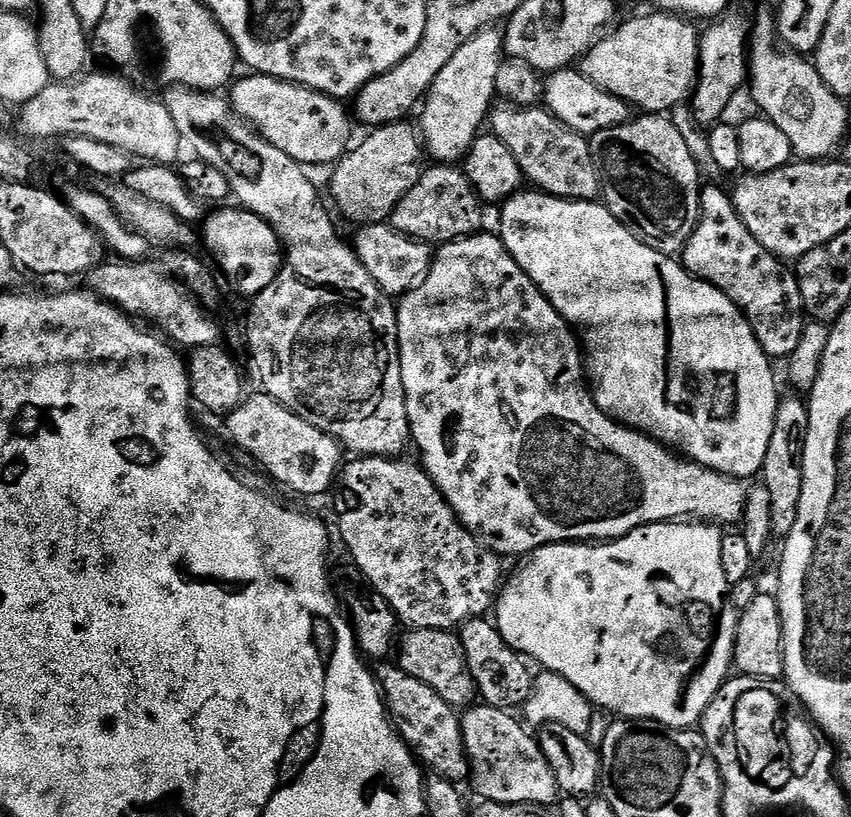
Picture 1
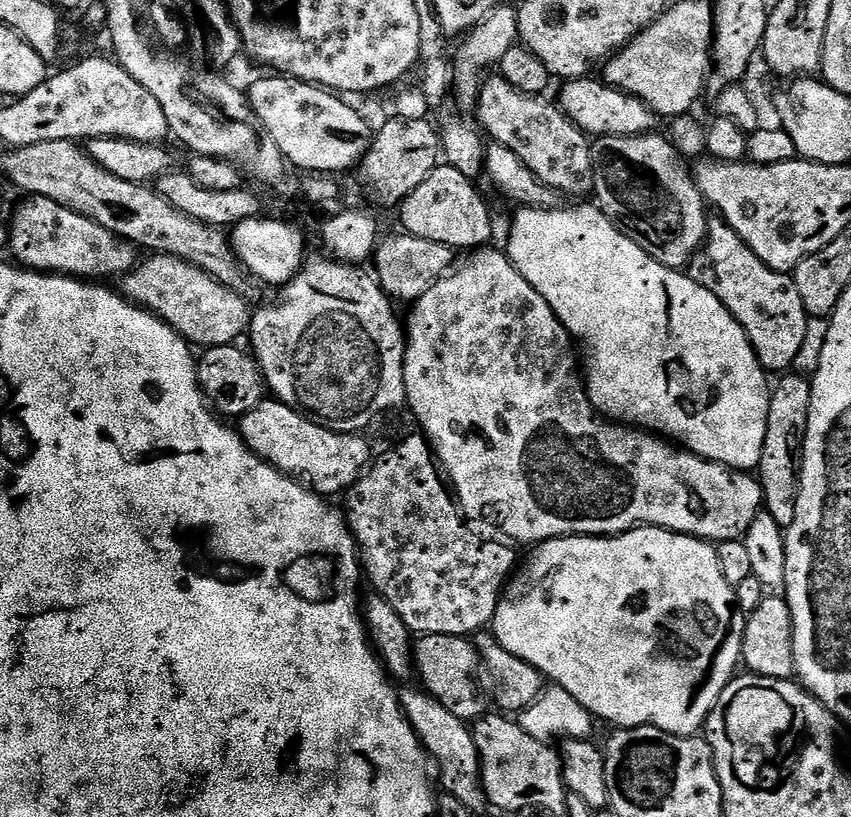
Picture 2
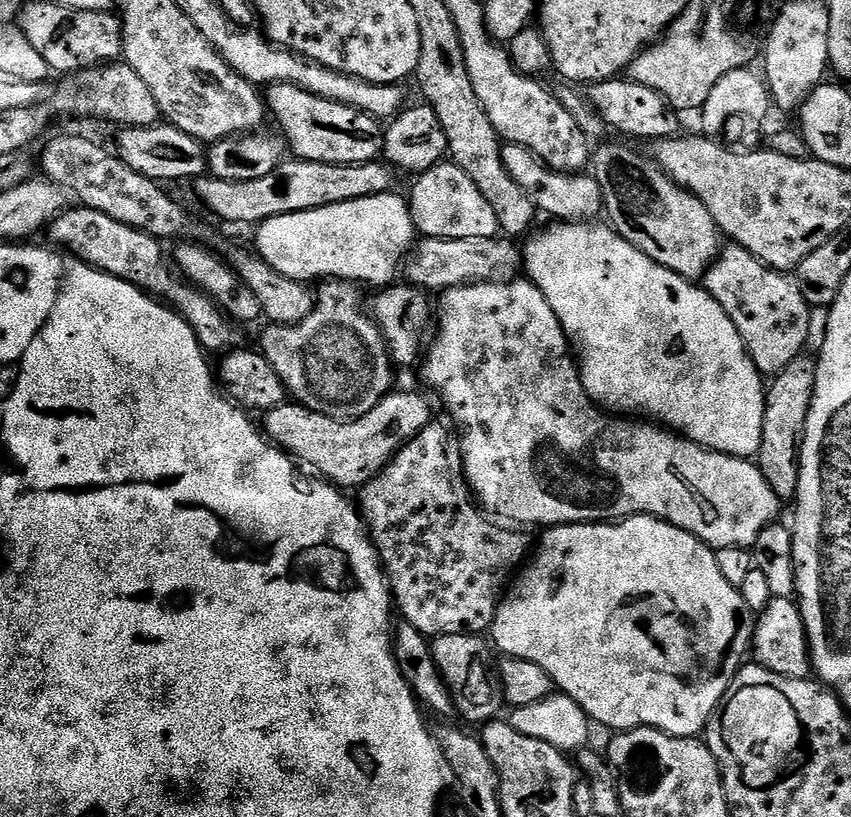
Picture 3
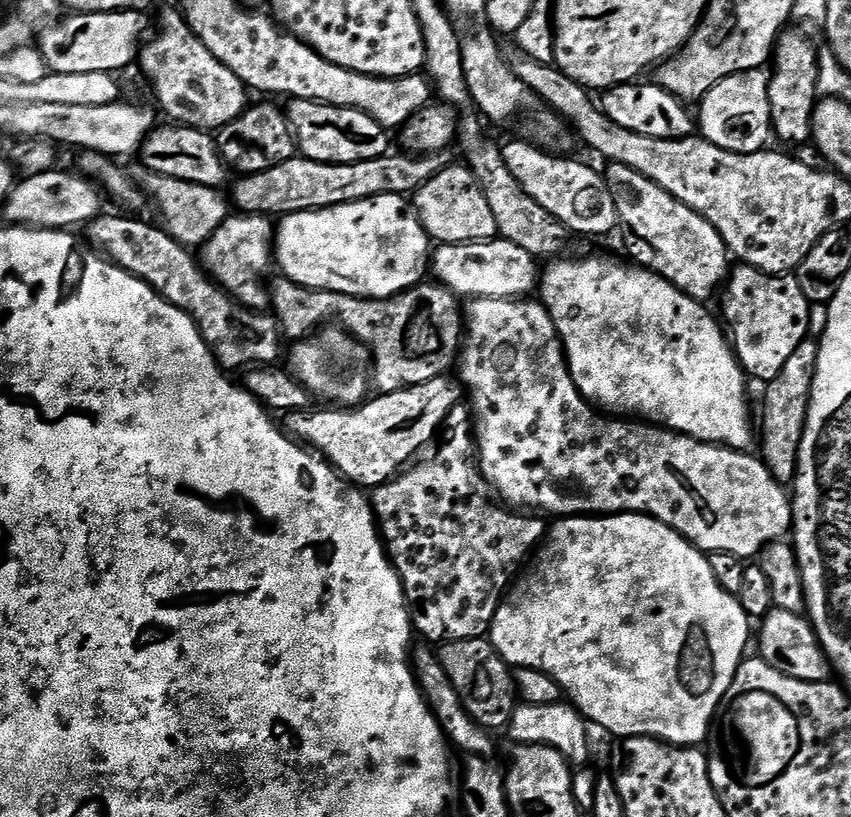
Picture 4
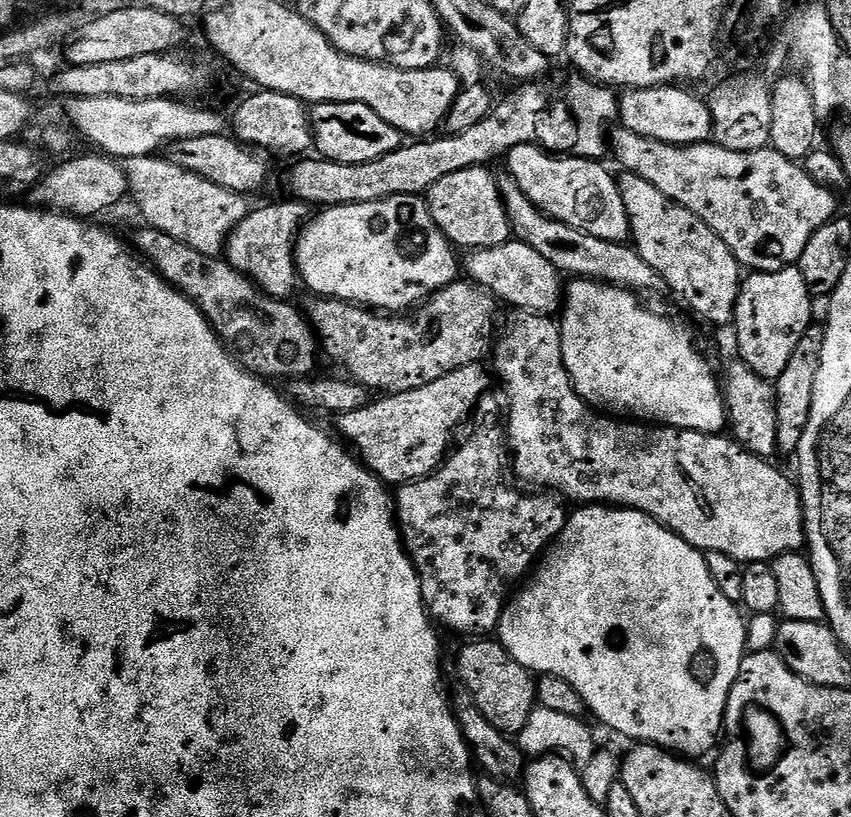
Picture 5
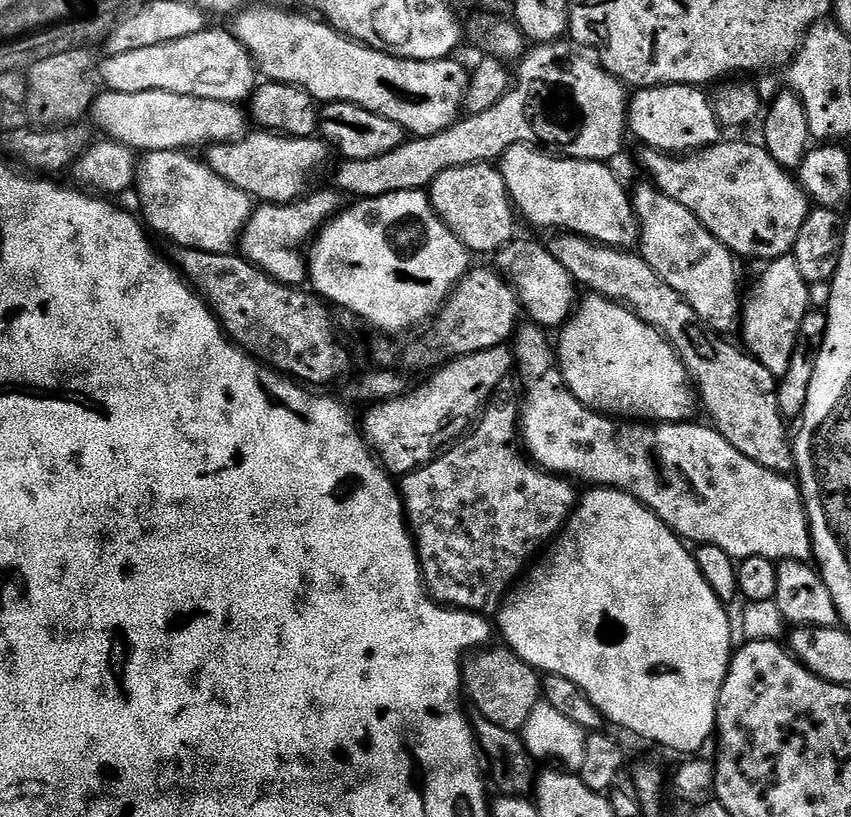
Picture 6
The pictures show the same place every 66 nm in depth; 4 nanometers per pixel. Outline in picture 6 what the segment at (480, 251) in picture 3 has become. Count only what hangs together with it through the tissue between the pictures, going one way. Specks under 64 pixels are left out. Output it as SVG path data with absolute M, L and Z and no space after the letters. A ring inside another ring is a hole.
M523 238L517 239L507 248L501 248L498 259L499 271L519 294L527 315L529 312L536 319L533 321L546 330L563 329L578 308L578 283L570 270L566 270L566 266L562 266L562 262L558 262L558 258L554 258L554 254L550 254L543 243L535 244Z

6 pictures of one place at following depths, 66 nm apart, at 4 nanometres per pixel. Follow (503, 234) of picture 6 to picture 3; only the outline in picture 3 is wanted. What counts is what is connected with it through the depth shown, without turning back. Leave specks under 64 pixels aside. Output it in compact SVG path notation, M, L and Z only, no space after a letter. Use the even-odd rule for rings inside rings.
M441 162L415 177L412 196L407 197L408 209L417 233L424 238L490 238L500 232L498 218L490 202L482 198L478 186L470 182L466 170L457 164Z

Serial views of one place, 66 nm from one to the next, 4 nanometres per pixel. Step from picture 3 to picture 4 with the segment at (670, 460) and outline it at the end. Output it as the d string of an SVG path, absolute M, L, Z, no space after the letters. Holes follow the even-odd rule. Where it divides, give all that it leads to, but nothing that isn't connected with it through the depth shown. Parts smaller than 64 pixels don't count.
M475 298L469 299L466 304L466 343L460 349L460 355L458 357L458 372L460 368L460 377L458 377L459 383L466 389L467 399L470 401L471 411L474 413L474 435L476 437L476 446L478 449L478 463L480 471L483 472L485 478L487 478L489 484L498 493L499 499L503 501L505 505L511 506L516 510L539 510L541 513L553 512L553 517L563 518L565 516L606 516L609 514L615 514L618 512L638 512L645 516L652 516L658 522L662 522L666 526L670 526L674 529L679 536L684 536L688 541L699 548L701 552L705 554L711 554L714 552L725 552L726 554L734 554L741 558L759 557L760 551L762 551L767 544L773 544L775 540L784 540L785 537L791 533L792 530L792 502L790 499L790 492L787 487L772 477L770 470L764 465L763 459L750 456L747 451L736 451L733 448L726 448L723 444L707 444L701 440L695 440L689 436L681 436L679 432L671 431L663 426L653 426L647 422L633 422L628 418L609 418L607 415L601 414L593 405L589 404L584 399L583 394L578 390L578 386L574 382L574 378L570 374L568 369L568 358L564 354L564 344L560 341L560 335L556 332L554 322L550 318L548 309L544 307L543 303L537 302L532 298L521 298L519 300L499 300L498 298L482 298L477 300Z

